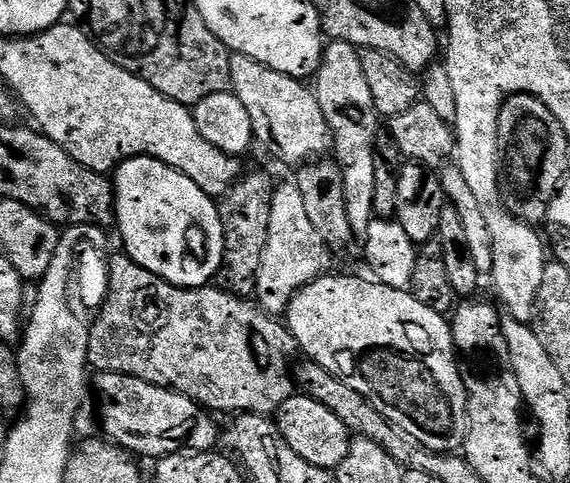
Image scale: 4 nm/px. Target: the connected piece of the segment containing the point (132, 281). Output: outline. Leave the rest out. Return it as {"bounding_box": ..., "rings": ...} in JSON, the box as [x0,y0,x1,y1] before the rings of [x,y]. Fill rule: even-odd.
{"bounding_box":[89,251,298,415],"rings":[[[121,251],[108,258],[108,265],[109,290],[89,330],[89,364],[97,373],[122,373],[164,389],[174,389],[217,415],[273,415],[286,399],[294,396],[291,362],[293,353],[298,352],[297,342],[288,328],[282,322],[280,325],[274,314],[266,313],[256,300],[239,297],[221,287],[180,289],[139,267],[139,263]]]}

